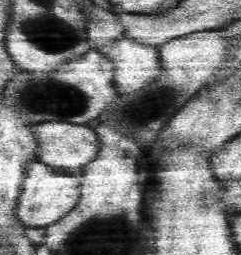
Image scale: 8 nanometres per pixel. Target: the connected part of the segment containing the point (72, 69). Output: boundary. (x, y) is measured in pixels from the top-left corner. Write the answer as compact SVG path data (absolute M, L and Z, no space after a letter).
M91 49L78 58L72 58L67 62L62 62L60 65L57 65L54 75L56 75L56 79L50 79L50 83L72 83L72 87L78 89L86 97L84 109L80 113L76 113L76 115L66 117L64 121L70 121L73 124L88 123L88 121L96 119L106 109L106 105L110 101L114 101L114 97L116 97L116 91L112 91L112 89L115 89L114 64L97 50Z

